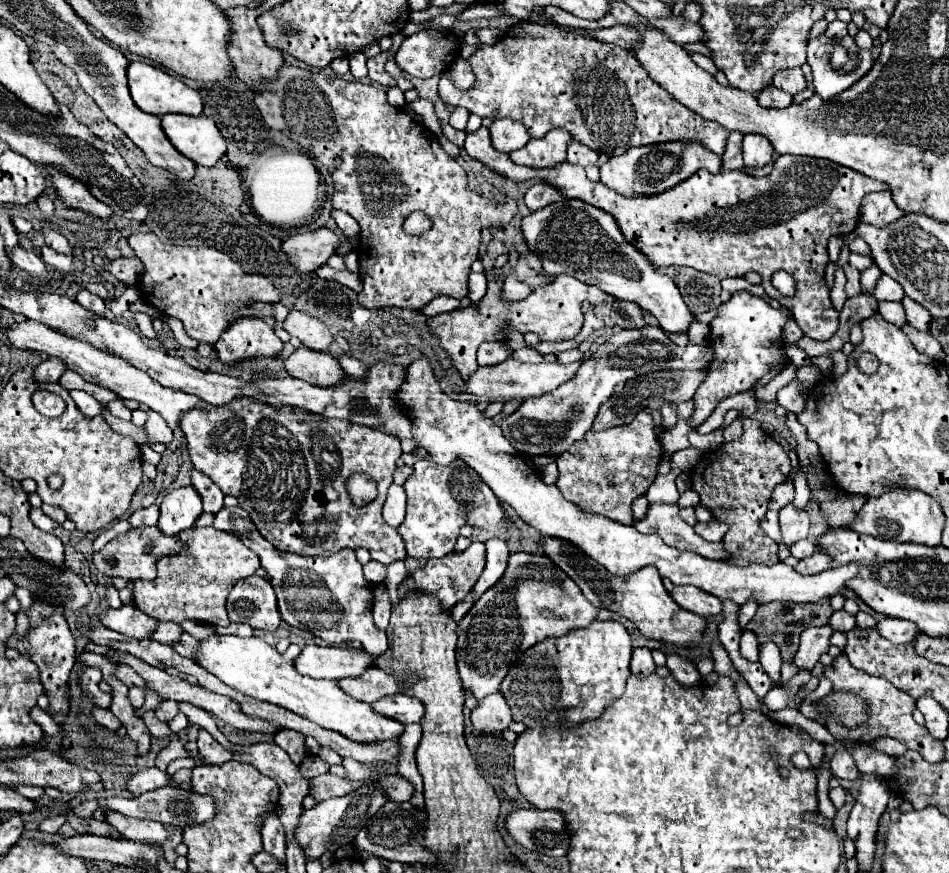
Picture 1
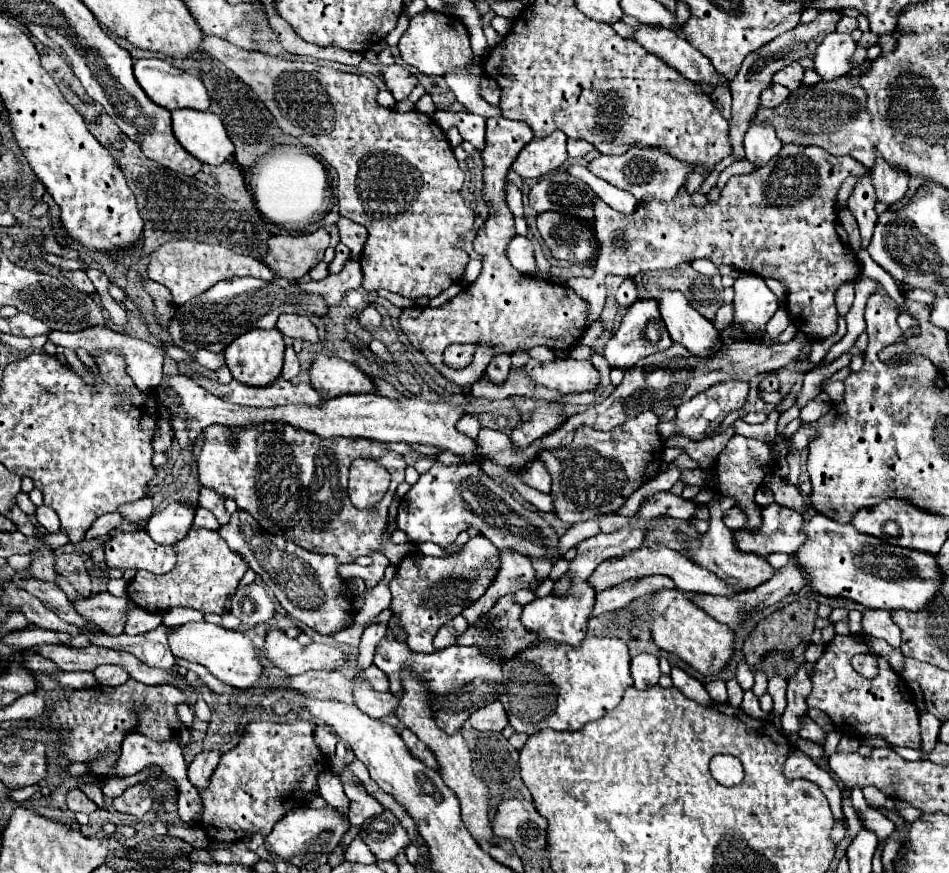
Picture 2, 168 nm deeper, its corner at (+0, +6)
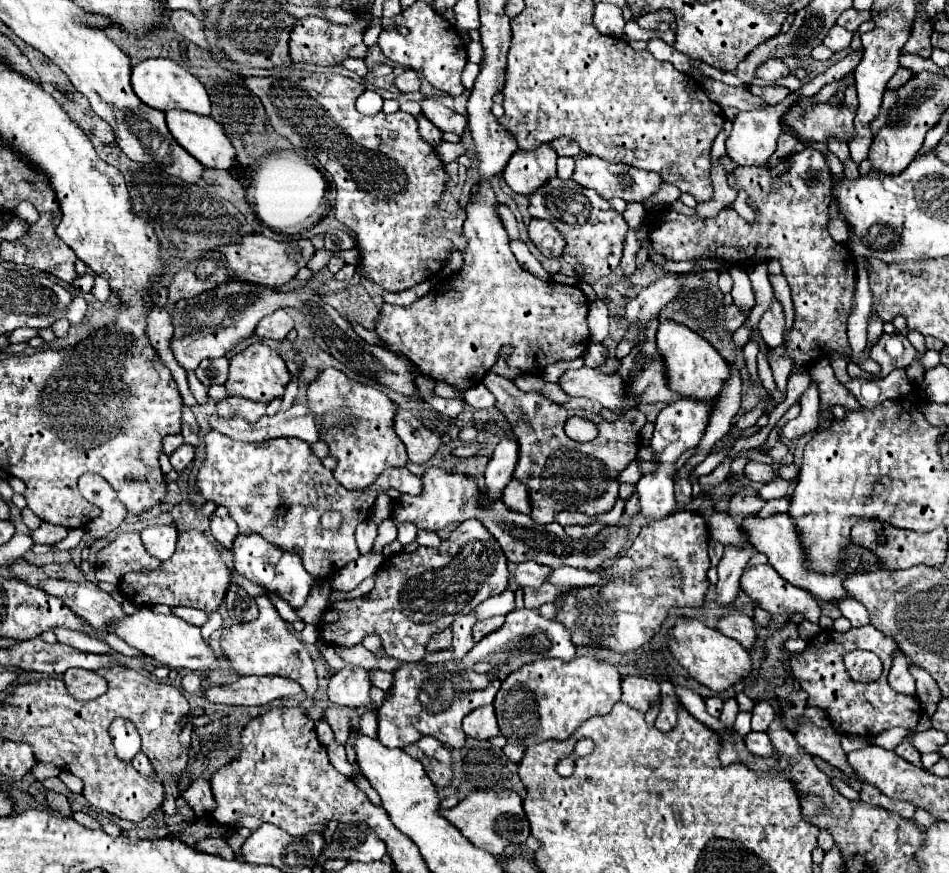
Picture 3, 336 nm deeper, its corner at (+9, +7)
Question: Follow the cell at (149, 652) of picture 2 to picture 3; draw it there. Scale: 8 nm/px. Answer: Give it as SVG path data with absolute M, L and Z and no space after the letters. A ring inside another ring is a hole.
M56 627L54 635L56 635L58 643L70 645L70 647L82 651L82 653L110 653L112 651L106 643L102 643L98 639L92 639L92 637L84 635L84 633L80 633L80 631L70 631L70 629Z

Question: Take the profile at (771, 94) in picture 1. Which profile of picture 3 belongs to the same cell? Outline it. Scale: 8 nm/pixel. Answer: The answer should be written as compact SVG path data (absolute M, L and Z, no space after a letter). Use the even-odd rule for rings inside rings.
M750 85L750 91L758 97L762 97L768 105L778 105L780 101L784 101L784 97L790 93L786 87L782 85Z

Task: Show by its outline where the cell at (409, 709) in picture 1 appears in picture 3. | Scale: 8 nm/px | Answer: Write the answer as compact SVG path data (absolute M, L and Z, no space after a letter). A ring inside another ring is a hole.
M354 667L354 669L344 669L334 677L330 677L326 695L336 705L362 707L372 703L368 697L370 687L372 685L370 685L368 673L362 667Z

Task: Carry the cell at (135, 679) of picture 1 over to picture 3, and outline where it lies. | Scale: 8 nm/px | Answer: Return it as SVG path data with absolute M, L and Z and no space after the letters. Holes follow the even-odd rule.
M68 669L62 675L62 681L66 683L68 693L80 701L96 699L104 693L104 689L108 689L104 677L96 675L94 671L84 671L84 669Z

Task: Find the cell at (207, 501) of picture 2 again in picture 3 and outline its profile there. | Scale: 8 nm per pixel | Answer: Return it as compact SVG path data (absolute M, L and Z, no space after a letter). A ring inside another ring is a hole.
M216 515L210 517L210 529L212 529L214 539L216 539L222 547L226 547L226 549L232 549L232 541L234 541L236 535L240 533L236 521L220 519L220 517L216 517Z

